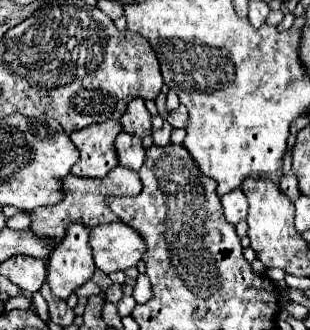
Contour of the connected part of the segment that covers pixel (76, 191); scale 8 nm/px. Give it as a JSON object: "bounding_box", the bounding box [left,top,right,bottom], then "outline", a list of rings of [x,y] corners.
{"bounding_box":[32,165,142,245],"outline":[[[118,165],[116,169],[112,169],[106,177],[102,179],[86,179],[86,177],[76,177],[76,175],[68,175],[64,181],[64,189],[66,189],[66,197],[64,201],[60,201],[58,205],[52,207],[40,207],[36,209],[34,221],[32,221],[32,231],[36,235],[46,235],[50,237],[52,245],[58,245],[58,241],[64,237],[66,227],[70,223],[76,223],[80,219],[82,225],[86,225],[88,229],[102,225],[102,223],[112,223],[112,221],[120,221],[116,213],[112,213],[110,205],[108,205],[108,197],[136,197],[142,191],[142,181],[138,177],[136,171],[132,169],[124,169],[122,165]]]}

